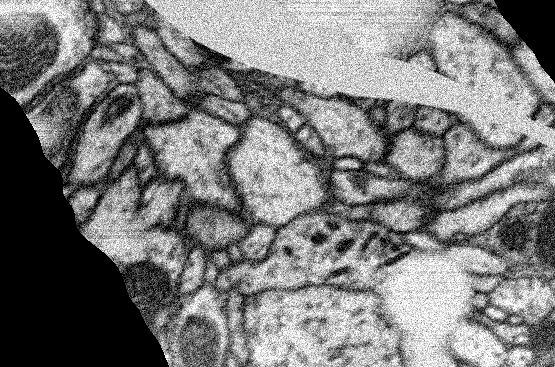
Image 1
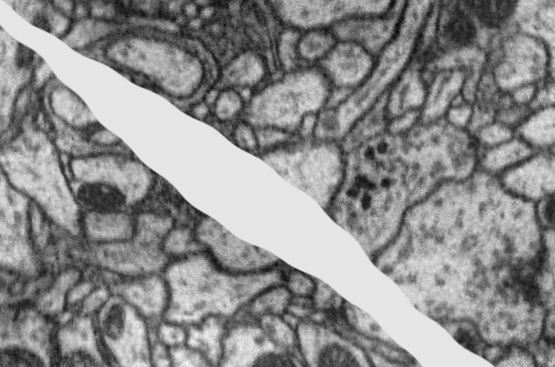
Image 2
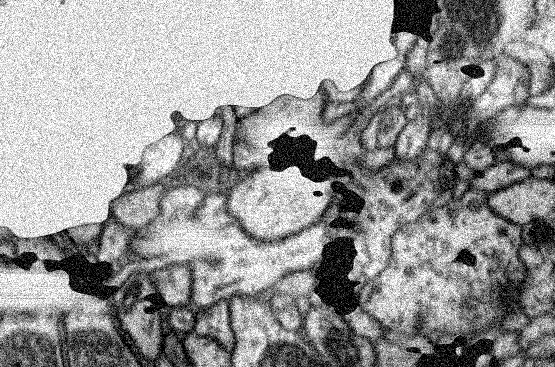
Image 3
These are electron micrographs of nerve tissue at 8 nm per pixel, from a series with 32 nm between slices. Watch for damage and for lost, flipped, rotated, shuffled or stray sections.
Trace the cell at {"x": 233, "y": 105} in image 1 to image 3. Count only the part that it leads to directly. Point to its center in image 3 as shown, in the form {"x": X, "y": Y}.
{"x": 214, "y": 215}

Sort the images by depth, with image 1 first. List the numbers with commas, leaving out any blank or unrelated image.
1, 2, 3

